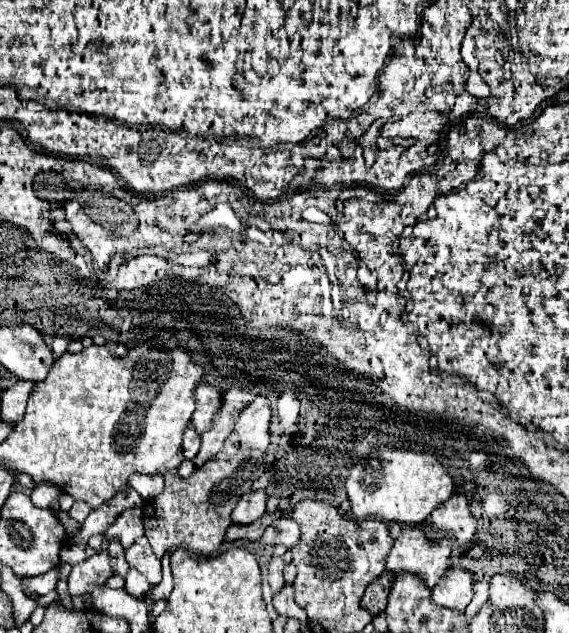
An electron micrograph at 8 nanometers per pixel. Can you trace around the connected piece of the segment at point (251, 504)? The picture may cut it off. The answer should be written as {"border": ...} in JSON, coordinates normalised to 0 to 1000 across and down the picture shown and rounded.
{"border":[[[443,776],[422,785],[418,798],[408,807],[408,826],[415,829],[436,829],[446,826],[464,814],[467,801],[467,779],[464,776]]]}

